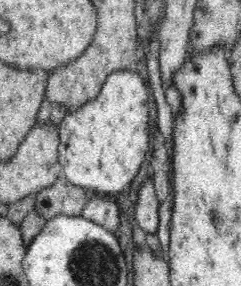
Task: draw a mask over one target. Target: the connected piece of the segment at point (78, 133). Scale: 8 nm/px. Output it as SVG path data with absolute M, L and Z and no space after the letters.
M127 69L111 72L104 80L100 92L92 100L83 101L69 109L61 124L59 132L59 163L62 176L74 186L96 191L103 196L117 197L119 192L129 188L147 158L149 152L149 88L138 73Z

